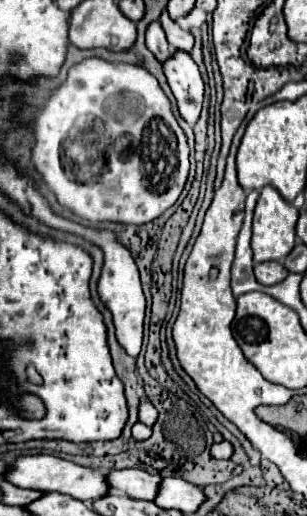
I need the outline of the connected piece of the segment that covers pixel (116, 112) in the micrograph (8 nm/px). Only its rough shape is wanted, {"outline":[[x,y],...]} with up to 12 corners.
{"outline":[[89,58],[35,120],[35,168],[91,222],[179,198],[189,146],[141,66]]}

